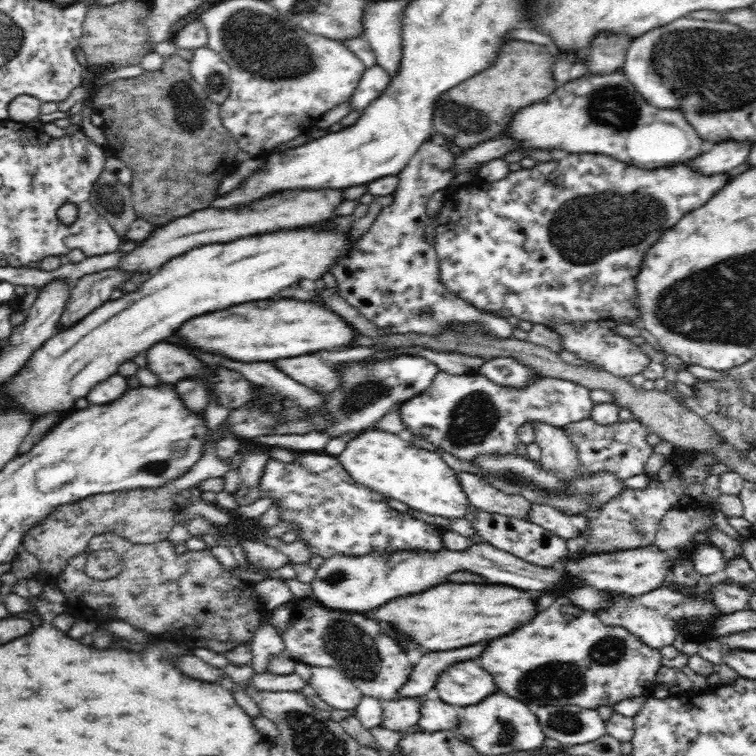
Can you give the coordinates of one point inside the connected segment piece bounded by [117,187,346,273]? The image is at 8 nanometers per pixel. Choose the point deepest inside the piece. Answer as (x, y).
(298, 207)

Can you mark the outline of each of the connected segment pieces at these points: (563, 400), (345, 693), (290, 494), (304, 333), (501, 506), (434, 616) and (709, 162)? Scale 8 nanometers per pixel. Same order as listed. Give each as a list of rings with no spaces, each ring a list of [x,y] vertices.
[[[439,369],[425,391],[399,403],[398,412],[404,430],[408,430],[412,436],[430,438],[429,442],[460,462],[472,463],[482,456],[515,456],[528,460],[527,446],[518,436],[518,430],[523,425],[540,423],[565,429],[568,424],[591,417],[594,405],[590,398],[590,390],[569,380],[534,375],[524,386],[516,388],[496,384],[478,373],[457,375]]]
[[[311,667],[308,684],[329,710],[355,710],[363,697],[357,686],[337,668]]]
[[[296,451],[292,462],[282,462],[269,457],[258,480],[259,498],[270,498],[279,511],[280,520],[289,522],[297,534],[297,540],[308,550],[324,560],[332,556],[368,556],[368,554],[394,554],[394,552],[430,552],[436,553],[445,549],[443,530],[424,520],[402,514],[388,504],[388,498],[368,490],[366,486],[354,482],[348,472],[338,464],[336,458],[328,452]]]
[[[258,300],[234,306],[224,312],[198,316],[182,326],[180,336],[198,348],[218,354],[222,352],[234,360],[270,362],[322,350],[352,348],[356,340],[356,328],[348,324],[340,314],[312,300]]]
[[[458,470],[458,483],[466,493],[469,504],[479,510],[525,520],[531,502],[522,494],[508,494],[485,482],[481,476]]]
[[[441,582],[420,594],[392,599],[368,616],[378,620],[382,627],[386,626],[386,622],[394,624],[398,631],[412,636],[425,650],[446,652],[506,636],[512,630],[530,624],[542,612],[534,594],[502,584],[487,584]]]
[[[738,140],[722,142],[722,144],[716,144],[710,152],[706,150],[700,156],[692,158],[688,164],[700,169],[706,175],[727,173],[748,160],[752,146],[754,146],[754,142],[738,142]]]

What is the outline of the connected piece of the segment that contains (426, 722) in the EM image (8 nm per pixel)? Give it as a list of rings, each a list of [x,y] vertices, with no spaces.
[[[424,697],[419,706],[417,725],[429,733],[452,728],[459,719],[460,707],[446,704],[437,697]]]

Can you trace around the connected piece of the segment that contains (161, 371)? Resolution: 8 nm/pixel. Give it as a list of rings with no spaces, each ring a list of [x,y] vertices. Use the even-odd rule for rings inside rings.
[[[158,342],[150,348],[150,360],[148,368],[162,380],[168,384],[176,384],[182,374],[184,376],[192,376],[198,374],[202,370],[206,370],[204,366],[198,366],[198,360],[188,354],[186,348],[168,344],[168,342]]]

